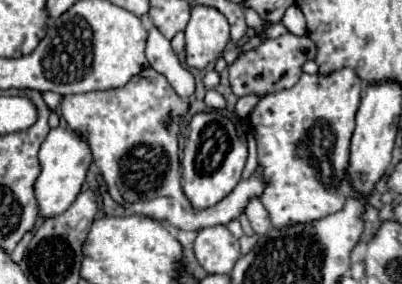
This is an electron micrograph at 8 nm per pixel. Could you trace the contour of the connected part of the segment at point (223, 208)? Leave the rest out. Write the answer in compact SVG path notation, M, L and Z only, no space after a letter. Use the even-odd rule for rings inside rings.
M150 67L142 69L138 75L134 75L130 79L128 85L124 85L120 89L66 95L62 99L60 111L62 111L62 117L66 119L68 127L82 133L88 139L92 155L94 155L94 163L100 167L110 195L120 205L132 209L134 213L148 215L152 219L168 219L178 229L198 231L198 229L212 227L212 225L218 225L218 223L228 225L230 221L238 219L246 211L248 203L254 197L262 197L262 193L264 193L264 189L268 185L266 179L264 179L264 169L262 169L262 165L258 165L256 171L248 179L242 179L236 185L236 189L228 197L224 197L220 203L210 207L210 211L196 211L190 205L190 201L186 199L186 195L184 195L184 191L180 187L180 161L178 161L178 137L180 137L180 127L178 125L180 125L182 115L188 111L188 103L184 103L174 93L174 89L166 81L166 77L162 77L160 73L156 73Z

